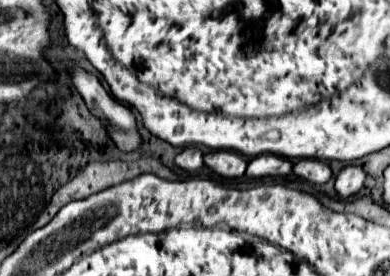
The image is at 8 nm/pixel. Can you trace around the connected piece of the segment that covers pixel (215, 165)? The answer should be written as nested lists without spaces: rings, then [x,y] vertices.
[[[213,150],[205,154],[205,164],[223,178],[239,178],[247,168],[247,160],[231,150]]]

